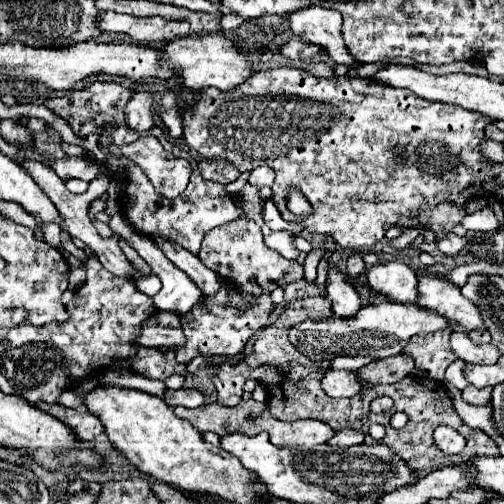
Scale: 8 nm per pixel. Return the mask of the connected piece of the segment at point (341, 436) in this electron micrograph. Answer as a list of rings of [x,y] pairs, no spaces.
[[[342,429],[342,431],[334,433],[334,437],[328,443],[330,445],[338,445],[338,447],[352,447],[352,445],[360,445],[362,441],[364,441],[364,435],[360,431]]]

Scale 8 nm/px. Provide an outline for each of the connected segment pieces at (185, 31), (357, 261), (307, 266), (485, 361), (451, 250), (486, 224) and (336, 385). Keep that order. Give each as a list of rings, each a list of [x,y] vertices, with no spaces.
[[[98,11],[96,15],[98,15],[98,23],[102,23],[102,31],[130,35],[132,41],[136,43],[156,43],[156,41],[168,41],[174,37],[192,35],[188,21],[166,21],[162,17],[138,19],[114,11]]]
[[[352,255],[352,257],[348,257],[346,269],[348,269],[348,275],[350,275],[350,277],[360,277],[360,273],[364,271],[362,255]]]
[[[321,247],[319,249],[313,249],[310,253],[308,253],[305,262],[303,264],[305,279],[311,282],[316,280],[317,266],[324,254],[325,254],[324,247]]]
[[[454,331],[452,337],[450,337],[450,345],[452,345],[452,351],[462,361],[474,363],[474,365],[492,365],[502,355],[500,349],[496,345],[492,345],[492,343],[488,343],[488,345],[472,343],[466,331]]]
[[[446,233],[442,239],[436,241],[436,244],[443,253],[447,255],[456,255],[465,249],[468,244],[468,239],[456,234]]]
[[[484,207],[480,211],[466,215],[461,225],[468,231],[496,231],[498,219],[496,219],[492,207]]]
[[[332,369],[322,379],[322,389],[330,397],[352,397],[362,389],[362,381],[356,377],[356,373]]]

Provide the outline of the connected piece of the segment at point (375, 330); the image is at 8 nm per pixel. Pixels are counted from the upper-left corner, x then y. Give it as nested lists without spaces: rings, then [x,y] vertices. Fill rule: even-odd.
[[[382,301],[378,305],[366,305],[358,311],[352,319],[326,319],[326,321],[306,321],[300,325],[294,325],[290,331],[290,343],[308,359],[312,361],[324,361],[338,355],[372,355],[372,357],[392,357],[404,351],[404,345],[410,337],[420,333],[436,333],[440,329],[454,327],[450,319],[436,315],[434,311],[420,309],[410,303],[394,303],[394,301]]]

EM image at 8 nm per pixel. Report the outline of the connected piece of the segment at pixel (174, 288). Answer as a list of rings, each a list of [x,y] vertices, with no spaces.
[[[116,213],[116,215],[112,215],[110,217],[110,221],[108,221],[108,227],[112,229],[112,233],[114,235],[118,235],[120,239],[124,239],[130,247],[134,247],[136,249],[136,253],[152,267],[152,271],[154,271],[154,275],[158,275],[158,279],[162,281],[162,289],[158,291],[158,295],[154,295],[152,297],[152,301],[154,301],[154,307],[158,307],[158,311],[172,311],[172,313],[188,313],[190,309],[192,309],[192,305],[202,297],[202,291],[178,269],[178,267],[174,267],[168,259],[166,259],[166,255],[146,237],[146,235],[140,235],[140,231],[134,231],[134,227],[130,227],[130,223],[124,219],[124,215],[120,215],[120,213]]]

